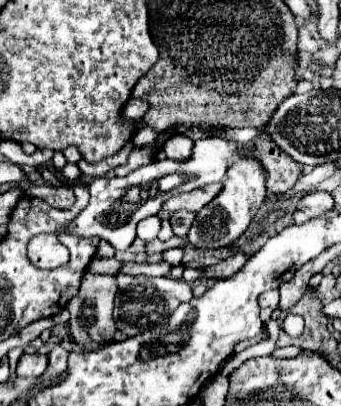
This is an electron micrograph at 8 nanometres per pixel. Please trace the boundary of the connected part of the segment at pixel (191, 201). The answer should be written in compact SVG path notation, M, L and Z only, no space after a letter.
M209 184L205 188L197 188L191 192L177 194L163 204L163 210L167 210L167 212L177 212L177 210L199 212L205 204L209 204L217 196L219 190L221 190L221 184Z

